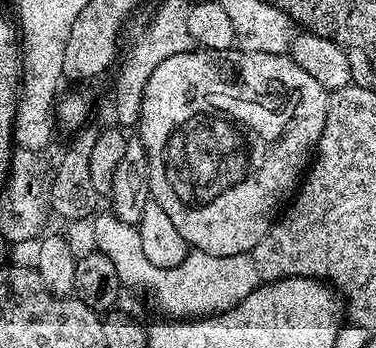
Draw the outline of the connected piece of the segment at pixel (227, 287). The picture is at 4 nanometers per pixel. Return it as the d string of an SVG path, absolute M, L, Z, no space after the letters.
M111 212L97 213L90 224L92 242L96 245L93 247L114 260L114 268L118 268L121 283L125 287L137 286L140 290L149 290L156 297L157 304L168 313L165 315L173 319L191 320L221 314L246 300L246 296L250 296L250 292L261 285L258 272L247 254L210 256L201 250L192 250L176 267L158 268L146 260L137 227L118 220Z

